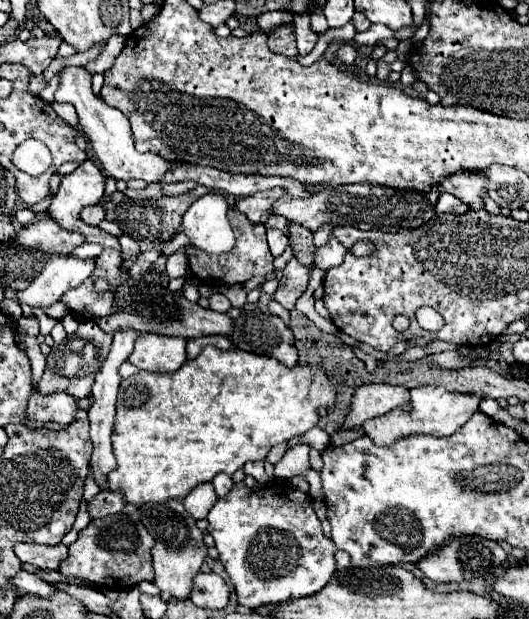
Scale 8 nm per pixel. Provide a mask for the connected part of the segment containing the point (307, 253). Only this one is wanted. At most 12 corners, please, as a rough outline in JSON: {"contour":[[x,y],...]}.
{"contour":[[288,225],[294,255],[310,267],[314,261],[312,231]]}

